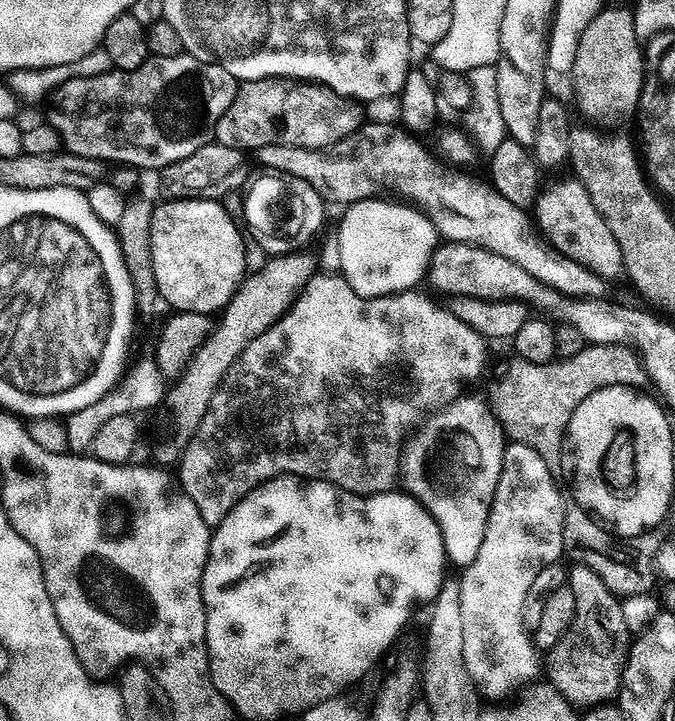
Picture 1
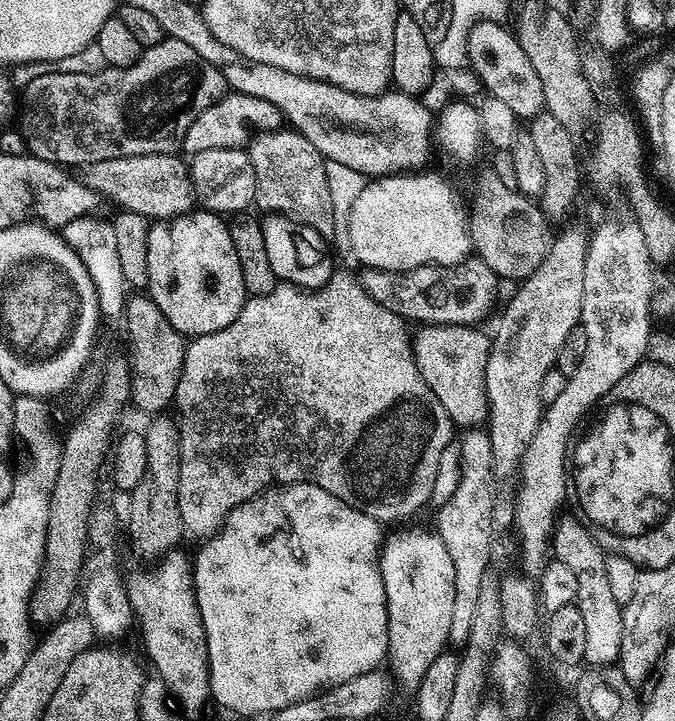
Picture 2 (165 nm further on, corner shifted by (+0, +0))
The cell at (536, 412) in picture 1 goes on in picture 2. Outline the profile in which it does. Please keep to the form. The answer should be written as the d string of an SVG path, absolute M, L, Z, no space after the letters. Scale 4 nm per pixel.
M430 324L415 333L412 344L426 386L434 390L434 398L442 402L442 410L446 410L449 420L460 430L479 429L488 418L486 362L490 340L478 329L462 324Z

